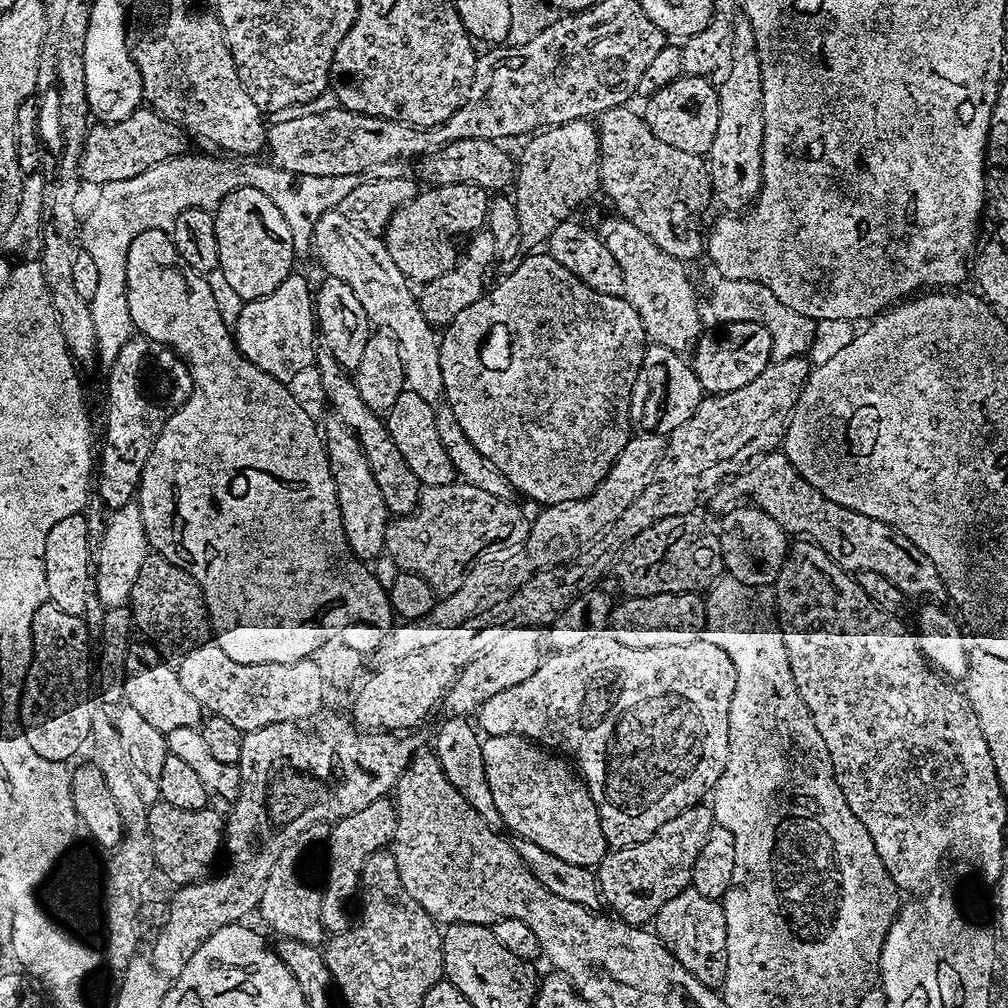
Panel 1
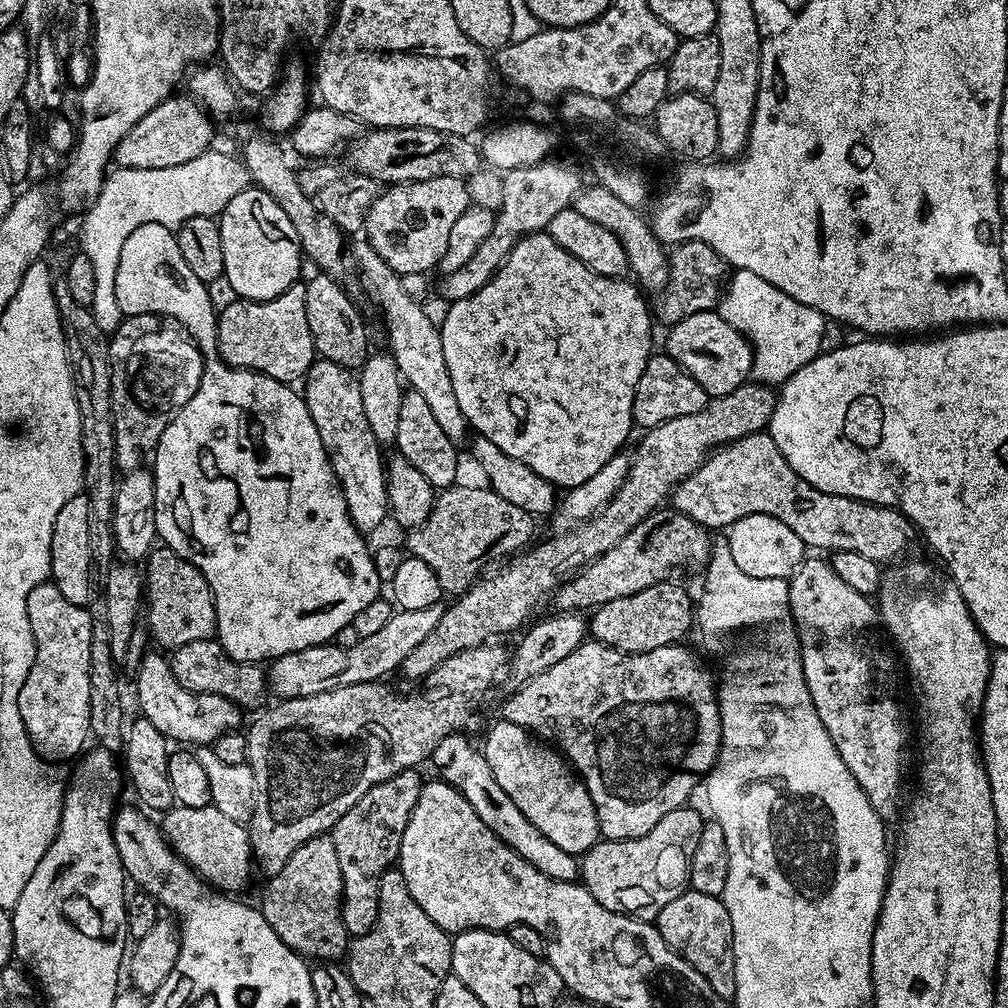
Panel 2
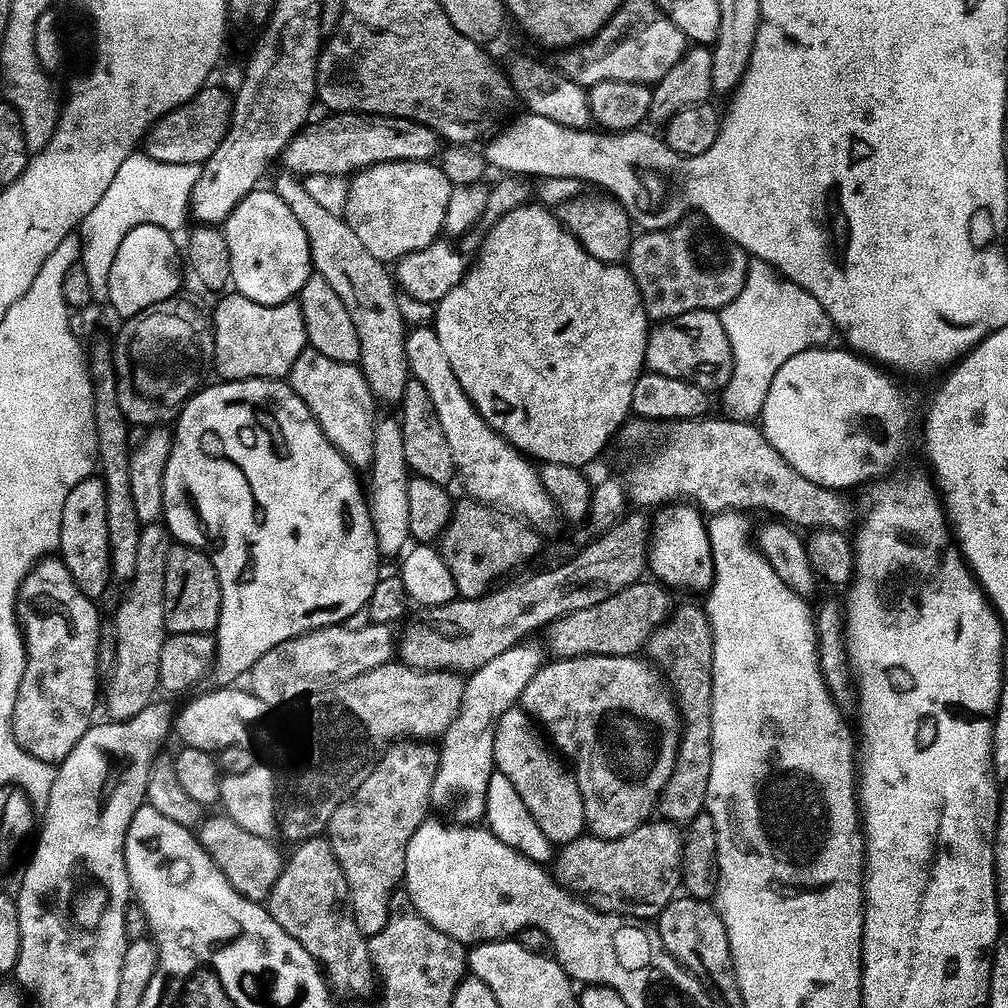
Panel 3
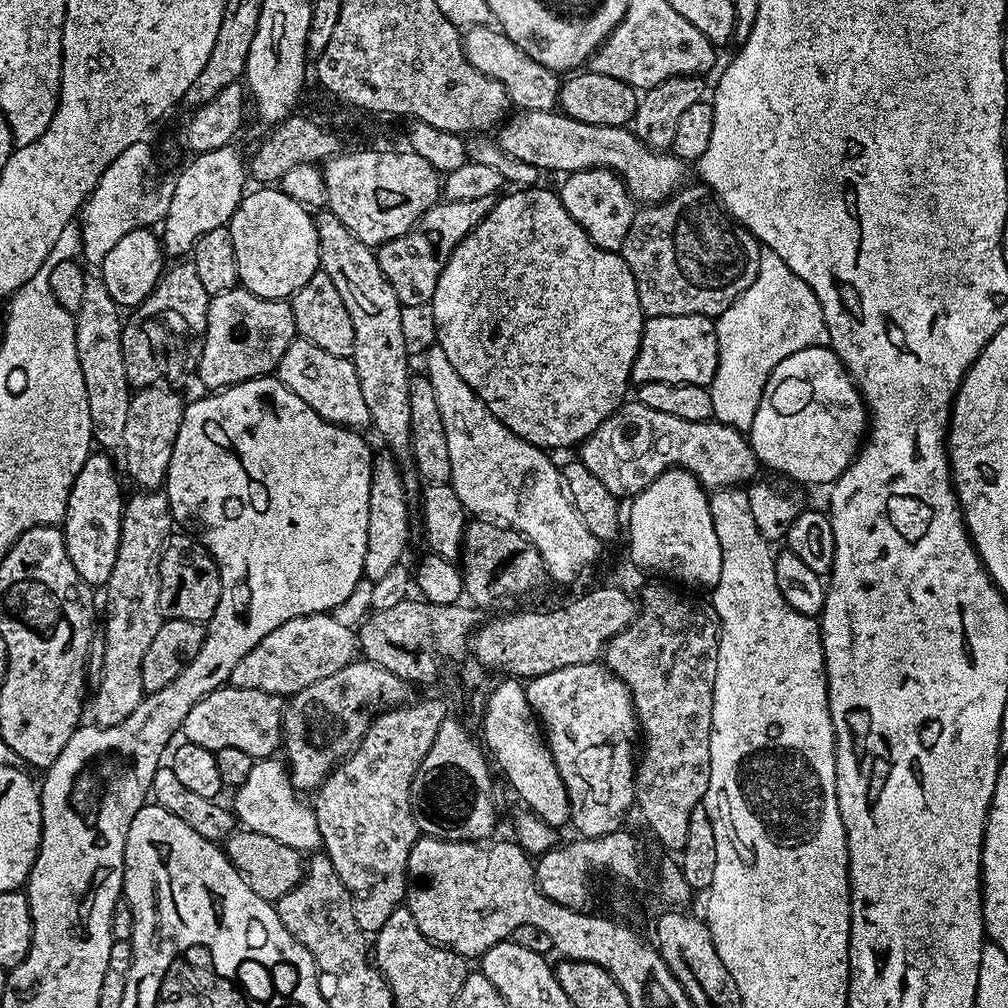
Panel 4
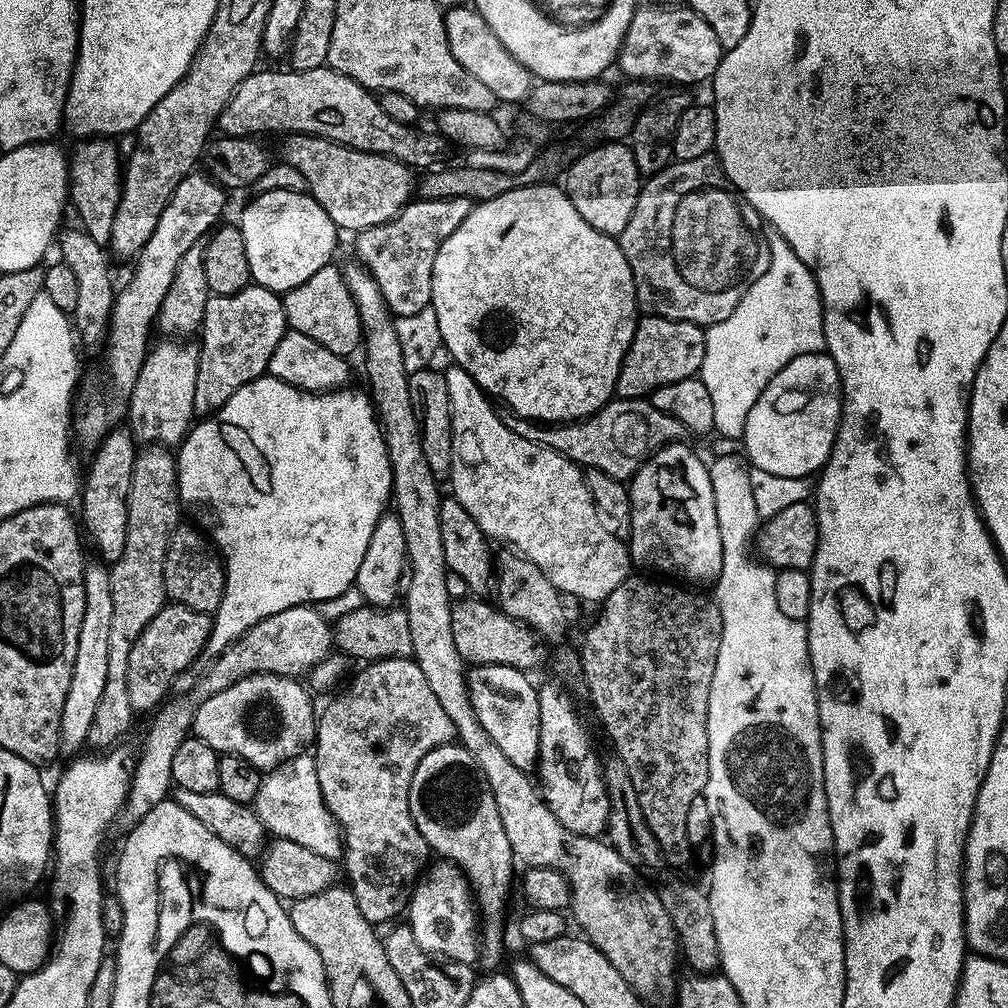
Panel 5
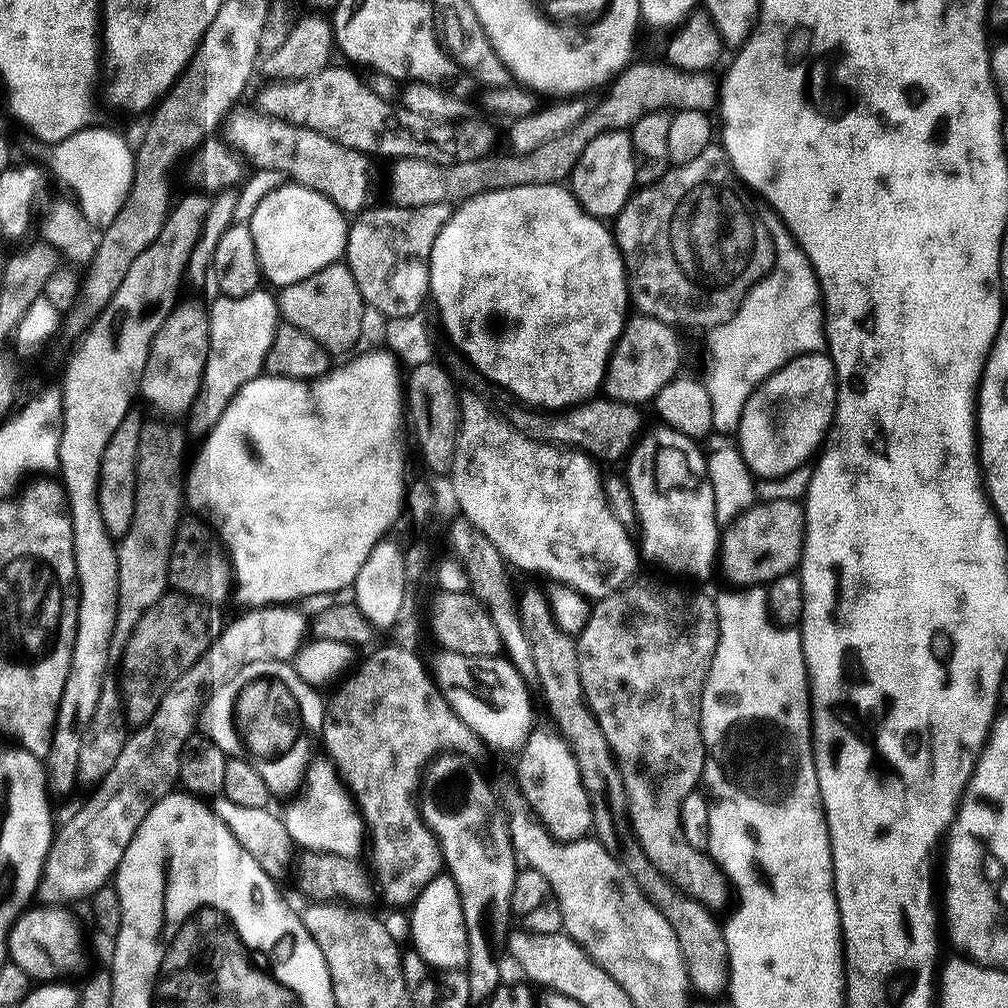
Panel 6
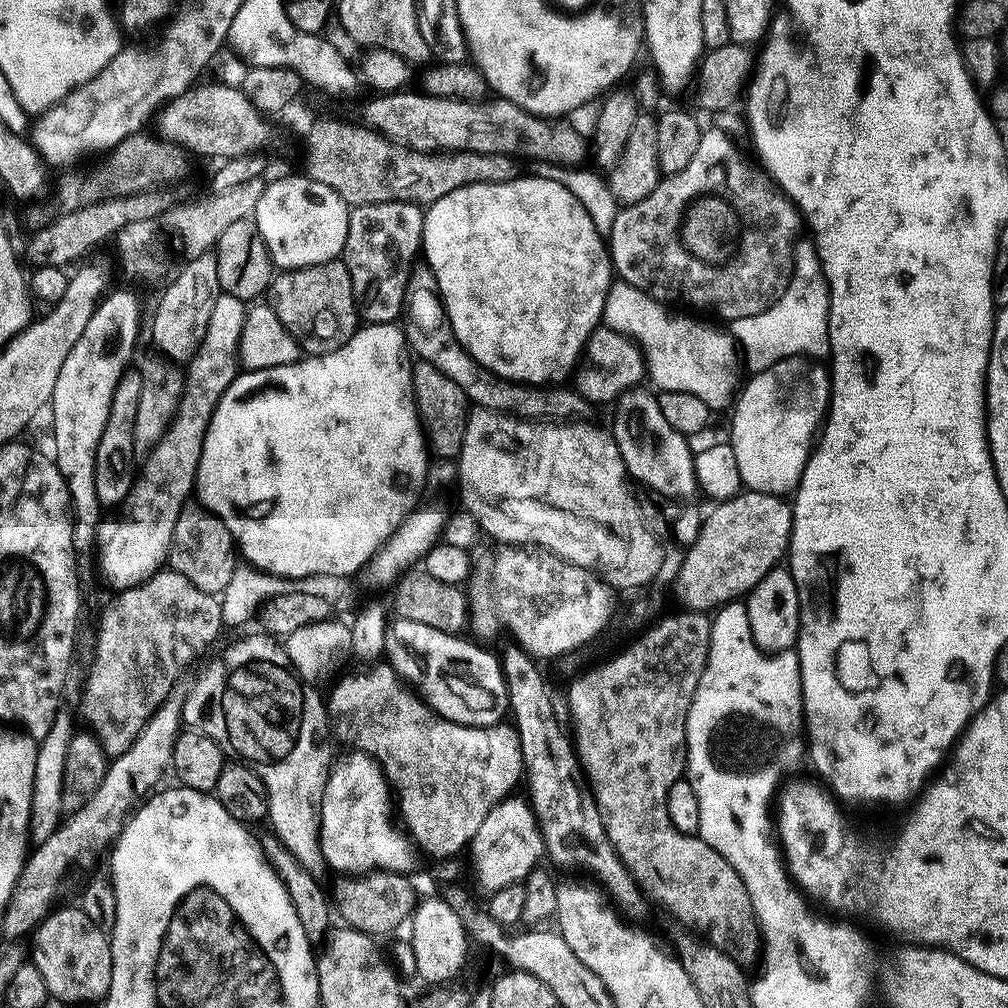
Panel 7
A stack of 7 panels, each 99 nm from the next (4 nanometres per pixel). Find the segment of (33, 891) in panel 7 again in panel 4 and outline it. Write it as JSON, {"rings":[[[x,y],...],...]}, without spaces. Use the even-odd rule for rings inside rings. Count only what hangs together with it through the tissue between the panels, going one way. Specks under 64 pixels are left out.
{"rings":[[[316,612],[312,616],[299,616],[290,618],[290,622],[282,622],[278,630],[270,630],[250,654],[234,666],[234,674],[230,674],[228,684],[233,688],[245,688],[246,690],[262,690],[281,698],[290,698],[295,692],[306,690],[306,686],[314,686],[314,682],[322,682],[330,674],[338,674],[338,670],[345,668],[358,656],[358,636],[352,632],[340,620],[335,620],[335,615],[326,612]]]}

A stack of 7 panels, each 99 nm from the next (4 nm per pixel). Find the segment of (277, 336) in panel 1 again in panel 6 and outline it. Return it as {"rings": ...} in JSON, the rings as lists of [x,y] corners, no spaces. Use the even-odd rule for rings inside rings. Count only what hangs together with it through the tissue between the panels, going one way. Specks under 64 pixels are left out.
{"rings":[[[257,290],[245,296],[217,295],[216,301],[210,304],[208,308],[208,357],[206,358],[200,389],[192,403],[190,415],[187,417],[187,420],[189,419],[188,424],[186,423],[187,431],[191,435],[193,432],[197,438],[207,436],[209,430],[218,426],[218,418],[222,418],[222,414],[226,414],[226,406],[230,406],[234,394],[238,394],[238,390],[242,390],[242,386],[246,382],[250,382],[254,377],[264,372],[264,359],[270,348],[270,342],[276,333],[278,323],[277,297],[273,293],[271,296],[270,293],[264,291]]]}

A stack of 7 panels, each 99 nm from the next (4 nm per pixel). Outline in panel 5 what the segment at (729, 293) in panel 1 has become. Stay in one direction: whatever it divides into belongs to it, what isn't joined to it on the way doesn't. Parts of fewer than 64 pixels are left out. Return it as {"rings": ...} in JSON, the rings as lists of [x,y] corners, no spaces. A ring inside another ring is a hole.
{"rings":[[[778,230],[766,232],[770,246],[770,266],[766,274],[746,290],[734,314],[717,324],[707,325],[704,352],[698,378],[706,386],[714,406],[715,435],[739,441],[746,430],[750,406],[758,402],[762,390],[794,358],[824,352],[824,304],[816,285],[816,275],[794,254]]]}

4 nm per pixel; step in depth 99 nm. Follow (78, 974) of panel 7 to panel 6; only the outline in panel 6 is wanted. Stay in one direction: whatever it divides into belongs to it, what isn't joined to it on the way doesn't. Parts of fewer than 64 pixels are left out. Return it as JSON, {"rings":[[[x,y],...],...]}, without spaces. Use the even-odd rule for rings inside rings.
{"rings":[[[35,906],[20,913],[8,934],[8,956],[11,963],[22,966],[36,982],[53,978],[70,978],[84,964],[84,936],[80,924],[64,906]]]}

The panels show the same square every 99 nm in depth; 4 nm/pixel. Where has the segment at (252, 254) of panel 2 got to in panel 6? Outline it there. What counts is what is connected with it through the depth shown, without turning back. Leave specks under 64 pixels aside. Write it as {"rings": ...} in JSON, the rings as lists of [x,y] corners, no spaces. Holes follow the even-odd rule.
{"rings":[[[285,182],[278,190],[274,190],[274,194],[266,194],[266,198],[258,202],[258,210],[254,210],[247,226],[254,234],[254,246],[258,250],[263,279],[276,284],[277,289],[302,282],[302,278],[310,278],[310,274],[322,270],[328,264],[337,263],[345,255],[348,243],[349,221],[340,207],[328,196],[295,182]]]}

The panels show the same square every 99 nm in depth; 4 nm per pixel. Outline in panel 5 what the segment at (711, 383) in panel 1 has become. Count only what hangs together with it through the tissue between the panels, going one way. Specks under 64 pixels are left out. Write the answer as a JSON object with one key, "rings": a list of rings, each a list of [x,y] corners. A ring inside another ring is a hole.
{"rings":[[[641,315],[620,367],[615,395],[620,398],[648,398],[654,390],[670,382],[693,379],[702,366],[704,334],[705,329],[699,324]]]}

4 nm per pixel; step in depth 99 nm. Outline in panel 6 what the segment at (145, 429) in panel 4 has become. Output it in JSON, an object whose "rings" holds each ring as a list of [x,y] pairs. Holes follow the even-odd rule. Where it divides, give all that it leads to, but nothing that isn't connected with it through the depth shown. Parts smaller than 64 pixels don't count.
{"rings":[[[177,303],[152,339],[146,370],[140,380],[139,395],[145,396],[154,407],[174,415],[171,417],[183,417],[198,394],[207,357],[208,308],[200,304]]]}

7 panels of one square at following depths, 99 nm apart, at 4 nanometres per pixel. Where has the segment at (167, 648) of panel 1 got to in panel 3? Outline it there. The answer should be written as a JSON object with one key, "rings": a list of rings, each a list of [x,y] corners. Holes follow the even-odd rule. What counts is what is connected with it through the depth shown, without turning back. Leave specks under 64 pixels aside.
{"rings":[[[173,543],[164,563],[164,626],[169,633],[215,633],[220,613],[220,583],[205,552]]]}

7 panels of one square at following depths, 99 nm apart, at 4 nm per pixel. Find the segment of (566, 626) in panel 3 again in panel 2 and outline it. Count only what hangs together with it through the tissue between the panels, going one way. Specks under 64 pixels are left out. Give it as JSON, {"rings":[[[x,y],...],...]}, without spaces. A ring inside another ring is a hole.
{"rings":[[[664,580],[654,586],[646,586],[646,590],[638,590],[638,594],[630,594],[626,598],[614,598],[614,602],[606,602],[595,609],[590,616],[590,636],[593,641],[605,644],[607,648],[617,648],[619,652],[649,652],[662,646],[679,644],[691,628],[694,628],[694,600],[682,585],[672,580]]]}

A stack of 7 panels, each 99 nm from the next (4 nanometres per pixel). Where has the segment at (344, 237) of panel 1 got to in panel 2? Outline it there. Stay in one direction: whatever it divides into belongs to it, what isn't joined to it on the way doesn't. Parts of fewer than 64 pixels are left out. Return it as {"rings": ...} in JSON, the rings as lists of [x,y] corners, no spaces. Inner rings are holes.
{"rings":[[[360,242],[354,252],[354,260],[364,267],[364,280],[372,287],[372,300],[388,319],[388,344],[390,354],[396,359],[396,367],[411,391],[422,394],[434,413],[438,426],[446,430],[453,442],[460,442],[466,429],[464,415],[460,413],[458,398],[454,398],[454,386],[450,382],[450,370],[446,370],[446,357],[442,355],[442,338],[437,321],[424,313],[424,308],[404,289],[405,281],[399,272],[390,270],[382,258],[366,242]]]}

